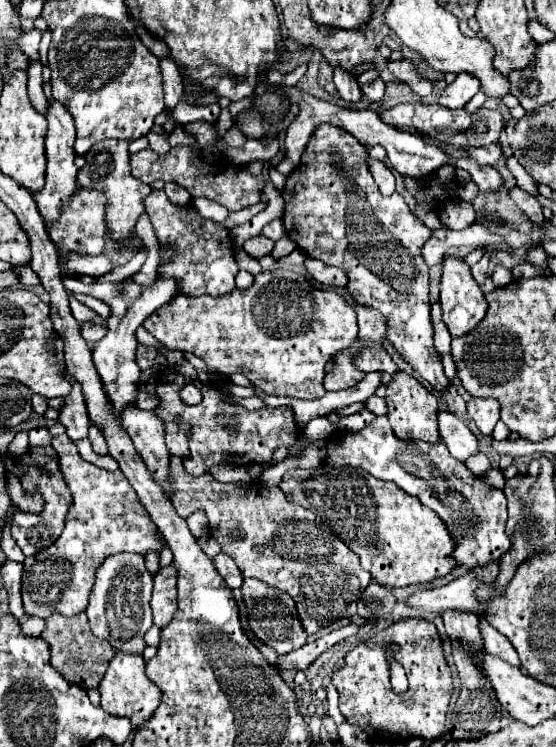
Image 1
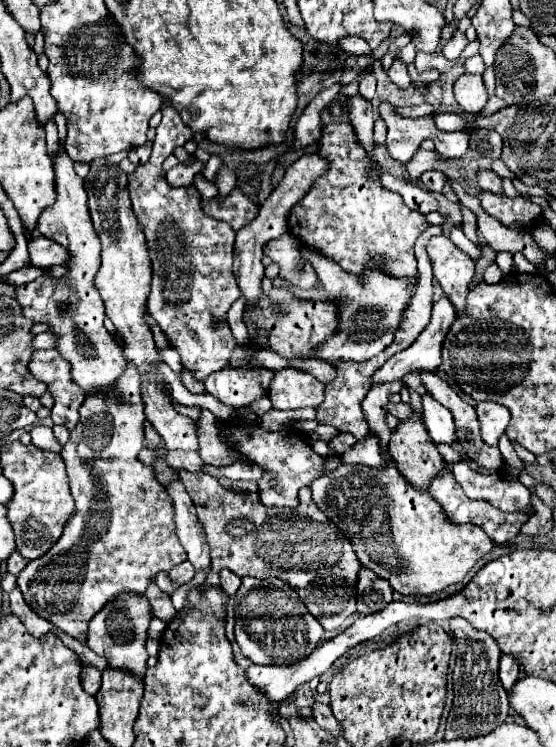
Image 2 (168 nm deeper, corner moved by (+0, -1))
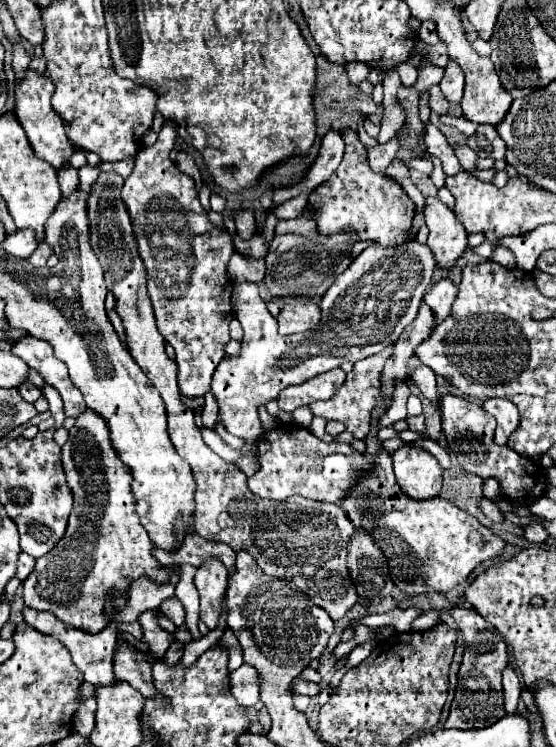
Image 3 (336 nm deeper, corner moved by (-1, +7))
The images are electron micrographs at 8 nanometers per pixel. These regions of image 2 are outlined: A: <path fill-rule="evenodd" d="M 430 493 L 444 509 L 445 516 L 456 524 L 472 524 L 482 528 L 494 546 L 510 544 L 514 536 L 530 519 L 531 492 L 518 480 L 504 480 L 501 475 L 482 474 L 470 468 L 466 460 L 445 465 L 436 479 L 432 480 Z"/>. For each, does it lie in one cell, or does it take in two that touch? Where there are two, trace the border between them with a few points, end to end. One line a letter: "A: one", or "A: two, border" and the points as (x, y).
A: two, border (449, 465), (455, 481), (470, 498), (485, 500), (505, 512), (527, 511)

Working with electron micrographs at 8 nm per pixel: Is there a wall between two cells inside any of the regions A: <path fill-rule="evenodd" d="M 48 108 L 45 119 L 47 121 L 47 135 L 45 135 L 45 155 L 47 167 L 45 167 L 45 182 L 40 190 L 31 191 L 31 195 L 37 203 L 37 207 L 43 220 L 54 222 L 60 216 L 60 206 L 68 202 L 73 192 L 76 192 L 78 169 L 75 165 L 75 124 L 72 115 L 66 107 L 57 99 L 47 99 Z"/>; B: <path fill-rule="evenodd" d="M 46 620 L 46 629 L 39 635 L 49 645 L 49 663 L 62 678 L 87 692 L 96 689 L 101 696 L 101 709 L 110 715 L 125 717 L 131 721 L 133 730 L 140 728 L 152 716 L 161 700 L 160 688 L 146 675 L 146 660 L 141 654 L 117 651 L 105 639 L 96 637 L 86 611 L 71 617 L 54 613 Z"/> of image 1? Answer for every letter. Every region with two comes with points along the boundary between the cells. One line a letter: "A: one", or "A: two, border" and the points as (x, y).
A: one
B: two, border (117, 651), (109, 660), (107, 669), (97, 687)

